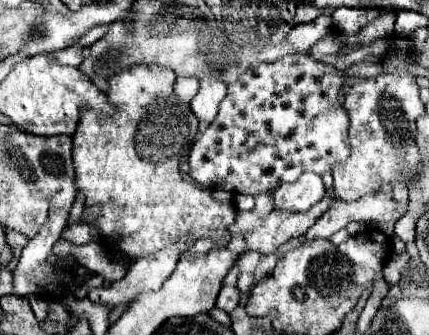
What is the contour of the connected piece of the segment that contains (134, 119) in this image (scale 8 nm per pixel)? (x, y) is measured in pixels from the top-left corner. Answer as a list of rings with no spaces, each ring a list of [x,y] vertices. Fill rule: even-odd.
[[[153,64],[125,68],[119,74],[113,74],[113,78],[109,80],[109,90],[105,92],[107,94],[107,100],[115,106],[115,112],[113,114],[103,114],[103,112],[97,112],[97,110],[81,108],[81,122],[77,126],[77,132],[73,134],[73,162],[75,162],[77,188],[79,188],[79,192],[85,194],[87,206],[93,206],[93,208],[99,210],[97,220],[91,222],[91,224],[99,230],[99,234],[119,234],[119,250],[125,252],[131,258],[141,258],[141,256],[155,254],[155,252],[163,250],[165,246],[177,242],[183,236],[205,238],[205,236],[209,236],[211,232],[215,232],[219,228],[229,228],[235,222],[235,216],[237,216],[237,208],[233,208],[231,202],[217,202],[217,200],[213,200],[207,190],[201,190],[201,186],[197,186],[195,182],[185,180],[181,176],[181,172],[179,172],[179,162],[191,150],[193,140],[195,140],[195,134],[197,134],[197,128],[199,128],[199,122],[197,122],[197,116],[193,114],[193,110],[189,108],[189,104],[181,104],[179,102],[177,94],[173,92],[173,84],[175,84],[175,72],[169,70],[169,68],[153,66]]]

